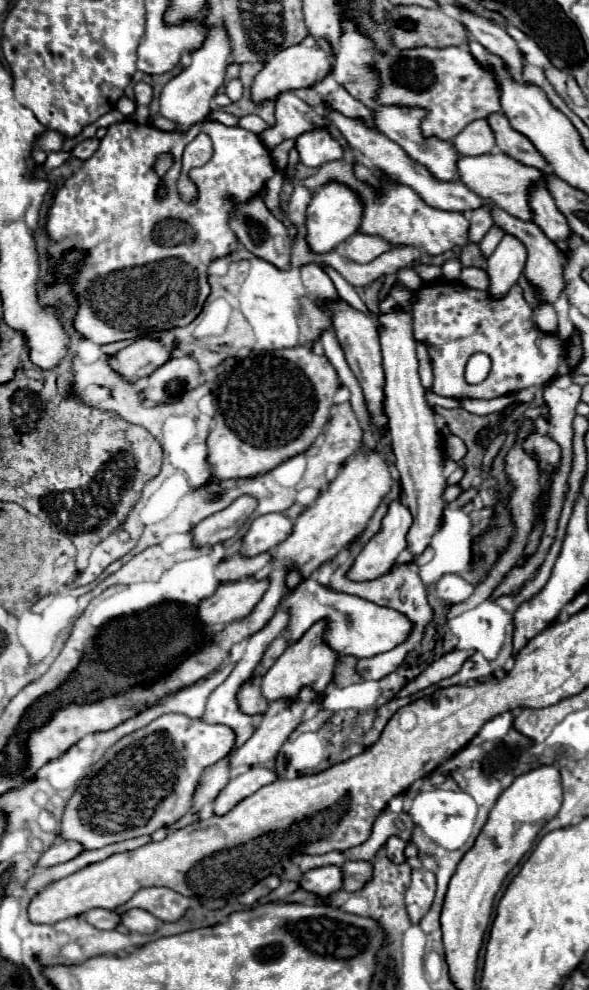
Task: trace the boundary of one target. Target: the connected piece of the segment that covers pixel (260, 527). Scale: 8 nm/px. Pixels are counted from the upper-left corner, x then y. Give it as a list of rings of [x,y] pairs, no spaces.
[[[277,512],[277,514],[259,516],[251,522],[251,526],[243,538],[241,554],[257,556],[261,552],[269,552],[279,542],[283,542],[291,534],[291,530],[293,530],[293,522],[285,514]]]

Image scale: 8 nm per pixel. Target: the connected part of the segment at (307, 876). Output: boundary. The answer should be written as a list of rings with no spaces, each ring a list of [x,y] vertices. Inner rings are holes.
[[[323,866],[323,868],[313,868],[303,874],[299,880],[299,888],[317,894],[317,896],[329,896],[341,888],[341,870],[337,866]]]

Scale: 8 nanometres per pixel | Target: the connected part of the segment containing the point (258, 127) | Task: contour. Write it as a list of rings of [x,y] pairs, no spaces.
[[[243,116],[237,126],[245,128],[245,130],[251,130],[251,132],[255,132],[255,134],[259,134],[259,132],[263,132],[263,130],[267,128],[267,124],[265,124],[259,116]]]

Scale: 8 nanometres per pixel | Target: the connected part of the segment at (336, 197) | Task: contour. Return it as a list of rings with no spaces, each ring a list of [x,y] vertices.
[[[325,184],[323,188],[319,188],[315,192],[311,204],[307,206],[307,214],[305,214],[307,234],[305,234],[305,240],[307,240],[309,248],[315,254],[331,252],[335,246],[339,246],[351,234],[357,232],[361,214],[363,214],[363,204],[359,202],[359,198],[347,186],[343,186],[343,184]]]

